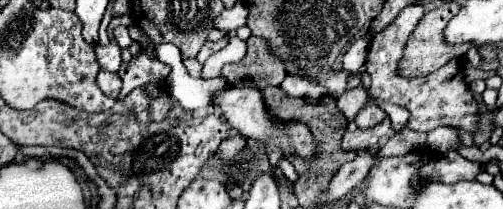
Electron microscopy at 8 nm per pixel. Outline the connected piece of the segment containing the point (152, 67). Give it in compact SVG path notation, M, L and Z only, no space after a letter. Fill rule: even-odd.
M141 53L141 55L133 57L133 61L123 63L118 74L123 81L123 89L121 89L119 97L125 97L135 87L165 79L167 77L167 65L161 63L157 57L149 57L147 53Z

